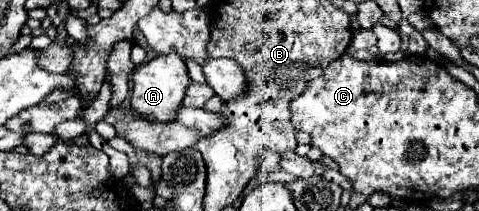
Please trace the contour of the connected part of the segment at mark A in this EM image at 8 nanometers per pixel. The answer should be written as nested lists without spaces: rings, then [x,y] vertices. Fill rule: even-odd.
[[[179,55],[155,57],[133,71],[133,93],[131,93],[131,109],[145,117],[149,123],[171,123],[181,107],[187,87],[191,85],[185,61]]]

